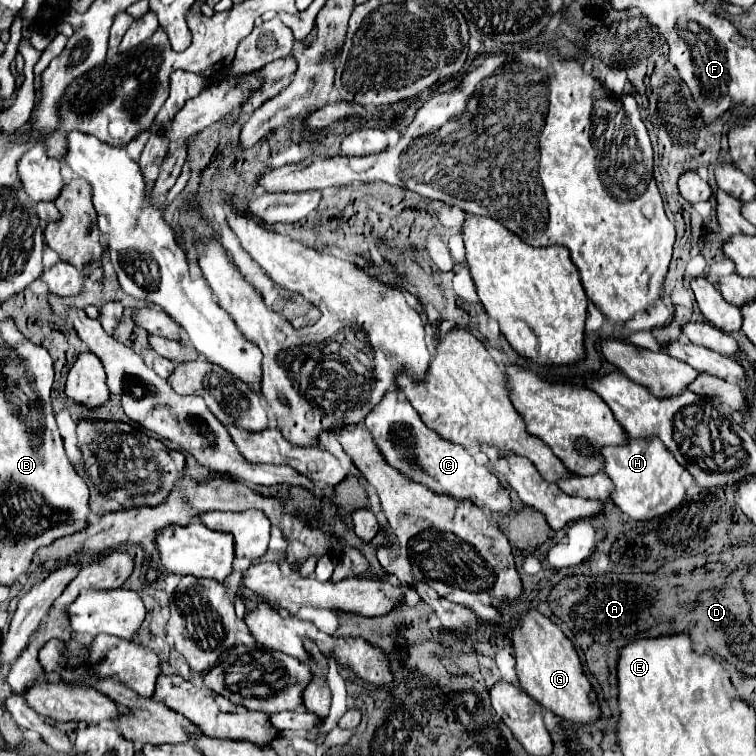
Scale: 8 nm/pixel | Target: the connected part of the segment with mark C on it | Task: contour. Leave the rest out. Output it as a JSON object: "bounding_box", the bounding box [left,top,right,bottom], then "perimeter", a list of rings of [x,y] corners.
{"bounding_box":[365,389,511,515],"perimeter":[[[391,389],[385,399],[375,405],[369,417],[365,417],[365,425],[371,431],[383,459],[407,479],[425,485],[433,493],[441,493],[453,499],[469,499],[473,505],[491,513],[507,515],[511,511],[509,491],[497,481],[497,477],[487,467],[477,465],[461,445],[445,441],[435,431],[431,431],[401,391]]]}

